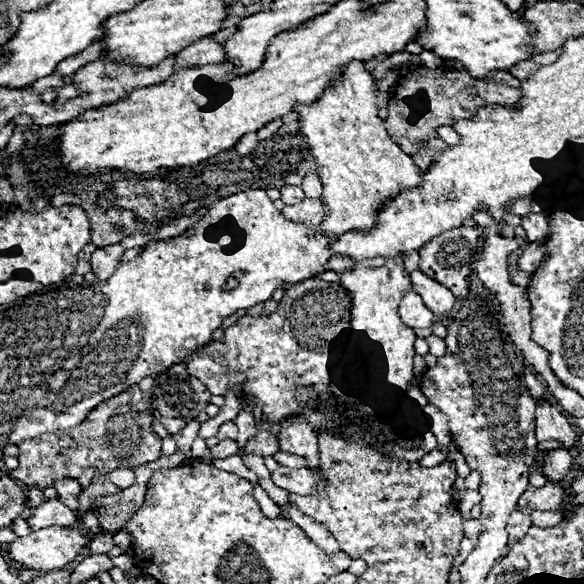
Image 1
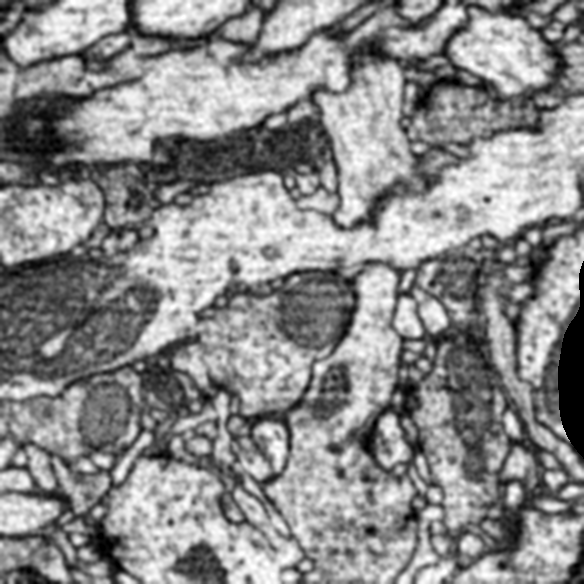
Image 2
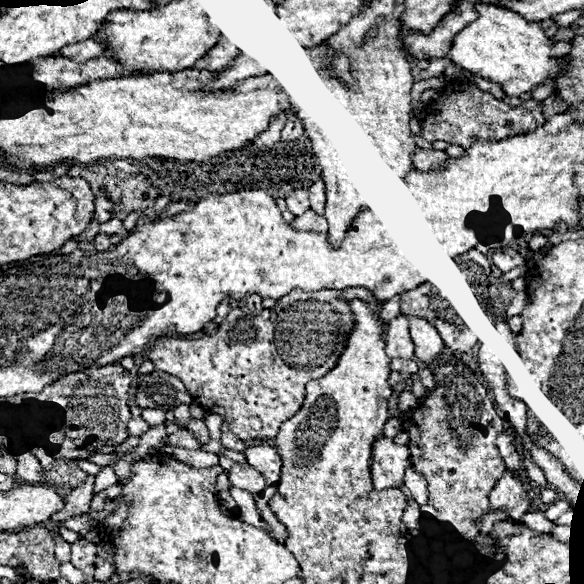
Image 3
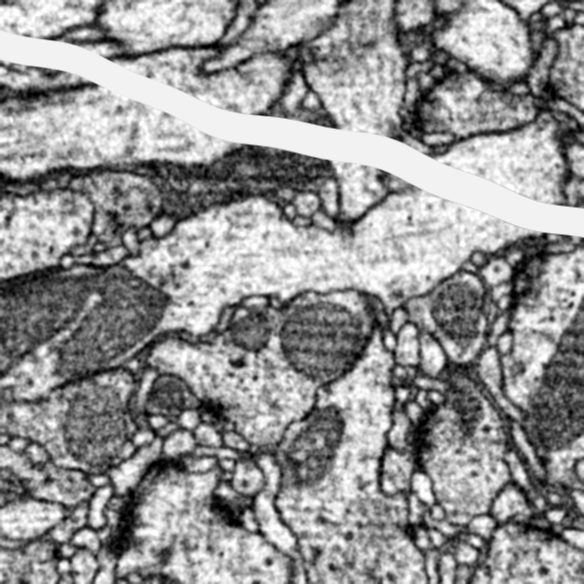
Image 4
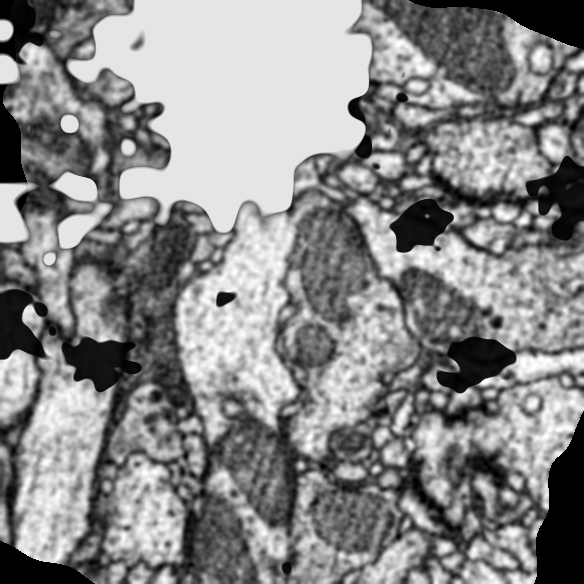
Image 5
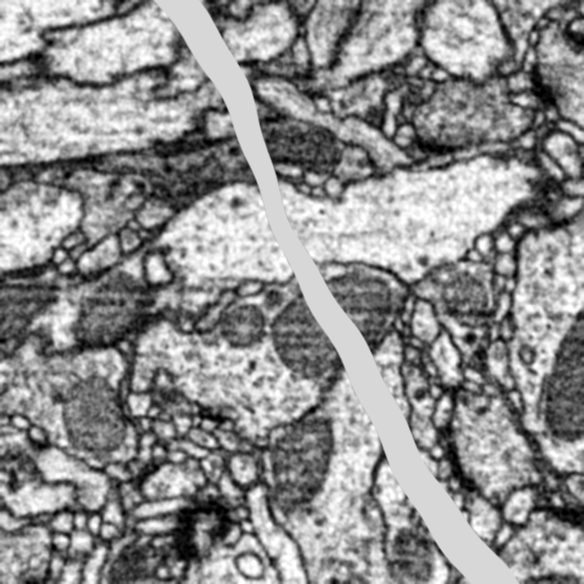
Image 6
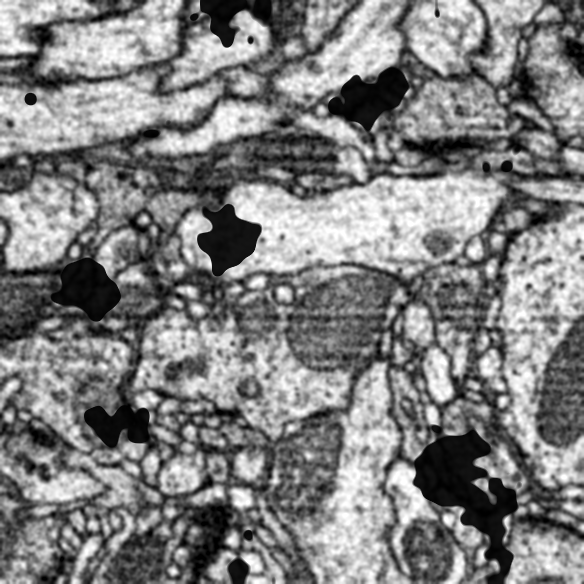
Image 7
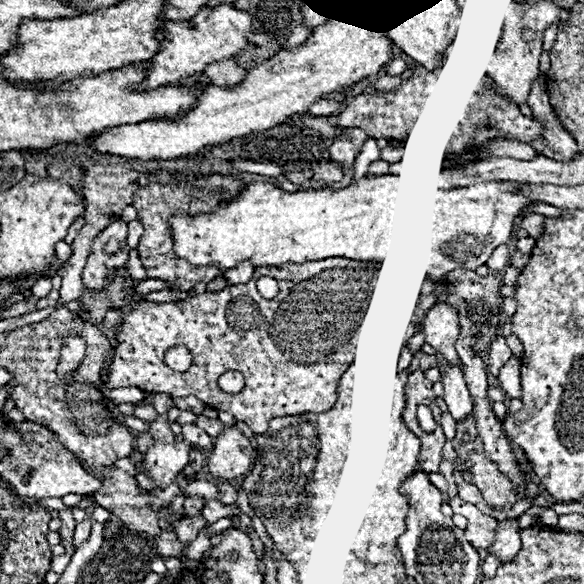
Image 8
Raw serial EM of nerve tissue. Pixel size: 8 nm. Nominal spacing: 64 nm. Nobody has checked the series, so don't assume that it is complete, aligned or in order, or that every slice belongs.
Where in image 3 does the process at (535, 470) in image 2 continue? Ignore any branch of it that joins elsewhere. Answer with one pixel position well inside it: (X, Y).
(511, 494)

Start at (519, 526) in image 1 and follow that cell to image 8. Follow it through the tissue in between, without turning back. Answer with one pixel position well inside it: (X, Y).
(482, 529)

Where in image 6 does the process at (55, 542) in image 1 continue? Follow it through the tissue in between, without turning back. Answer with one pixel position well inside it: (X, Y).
(26, 497)

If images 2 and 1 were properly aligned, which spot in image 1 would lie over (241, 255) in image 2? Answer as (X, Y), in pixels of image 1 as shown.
(240, 274)

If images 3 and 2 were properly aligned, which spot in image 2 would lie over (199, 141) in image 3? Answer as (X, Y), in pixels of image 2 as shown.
(208, 120)

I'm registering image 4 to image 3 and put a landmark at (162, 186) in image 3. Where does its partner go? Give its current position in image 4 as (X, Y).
(163, 198)

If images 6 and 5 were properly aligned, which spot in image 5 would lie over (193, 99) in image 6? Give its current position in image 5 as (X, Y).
(82, 319)

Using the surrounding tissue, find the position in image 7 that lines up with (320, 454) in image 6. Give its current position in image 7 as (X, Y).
(331, 448)

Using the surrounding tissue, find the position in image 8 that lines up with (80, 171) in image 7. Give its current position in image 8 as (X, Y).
(70, 167)

